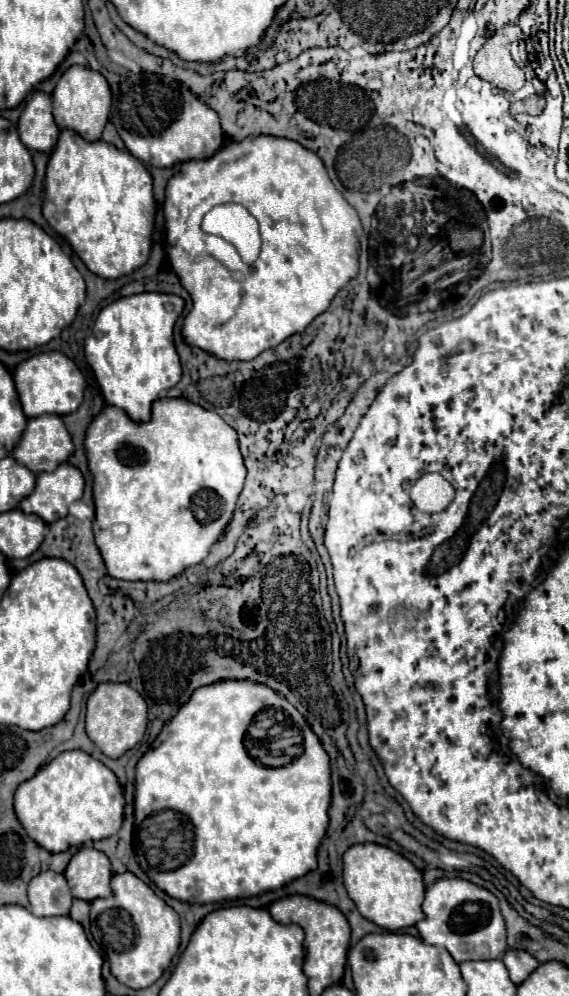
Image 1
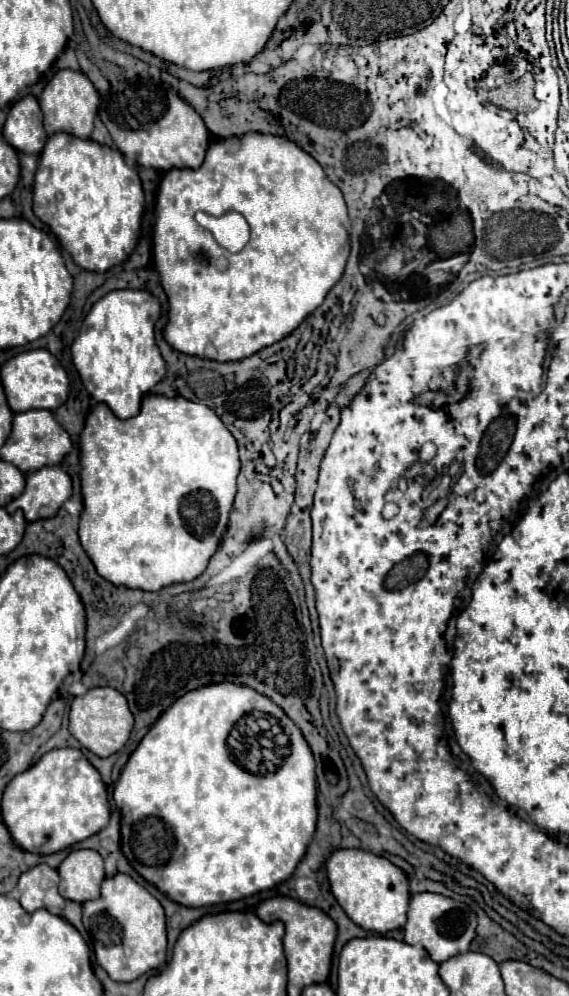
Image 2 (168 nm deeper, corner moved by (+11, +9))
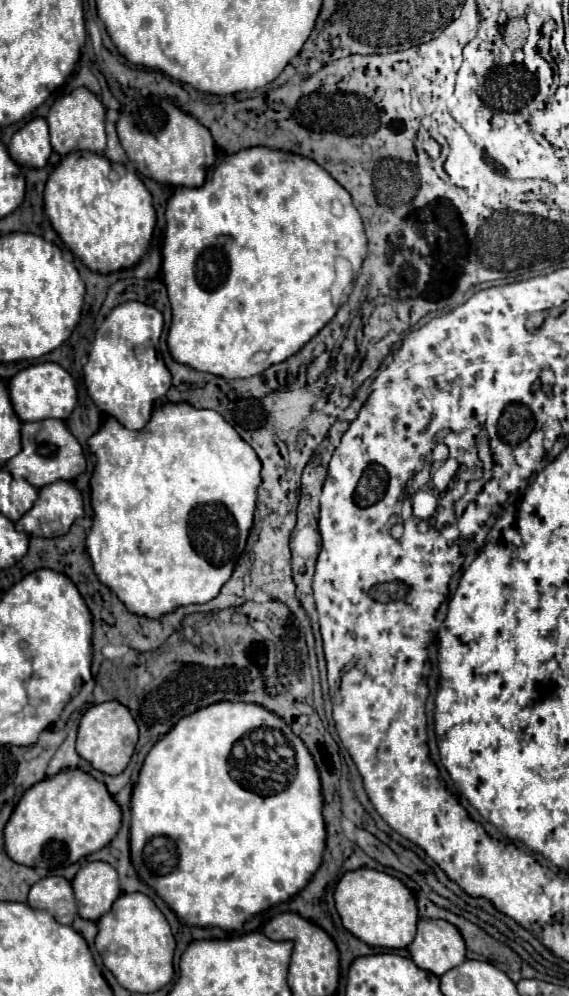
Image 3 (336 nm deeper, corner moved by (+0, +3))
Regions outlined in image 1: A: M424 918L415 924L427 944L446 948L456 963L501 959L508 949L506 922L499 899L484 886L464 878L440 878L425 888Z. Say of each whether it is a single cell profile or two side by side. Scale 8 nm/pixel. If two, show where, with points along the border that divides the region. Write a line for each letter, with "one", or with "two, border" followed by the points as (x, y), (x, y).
A: one

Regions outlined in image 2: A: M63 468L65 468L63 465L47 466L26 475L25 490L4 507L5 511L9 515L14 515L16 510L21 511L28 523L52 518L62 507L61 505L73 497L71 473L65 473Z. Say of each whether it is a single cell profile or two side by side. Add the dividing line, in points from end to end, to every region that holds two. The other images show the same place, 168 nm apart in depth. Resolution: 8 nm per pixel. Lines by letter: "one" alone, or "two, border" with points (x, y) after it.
A: one

